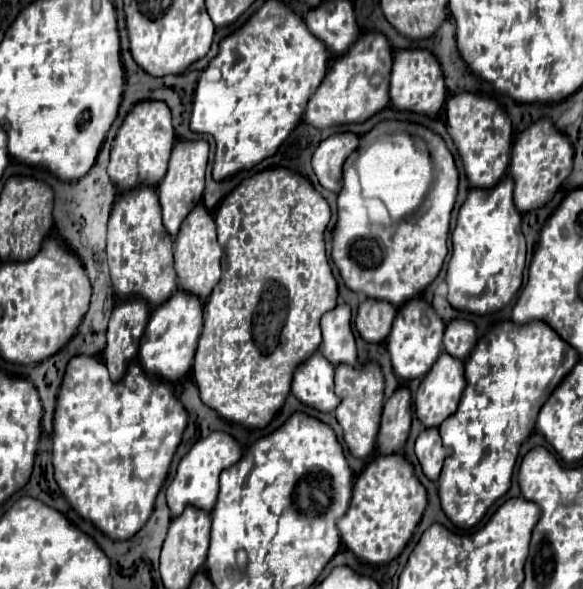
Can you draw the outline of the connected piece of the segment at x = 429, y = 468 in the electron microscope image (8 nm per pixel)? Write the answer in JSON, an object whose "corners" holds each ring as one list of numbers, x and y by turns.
{"corners":[[426,428,420,432,416,440,416,456,422,466,422,472,426,474,428,480,436,482,446,458,446,450,442,446,438,428]]}

